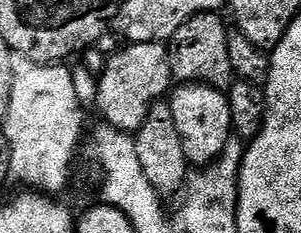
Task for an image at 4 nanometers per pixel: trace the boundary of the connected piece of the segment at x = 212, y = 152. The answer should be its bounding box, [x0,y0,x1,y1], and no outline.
[169,82,233,168]

